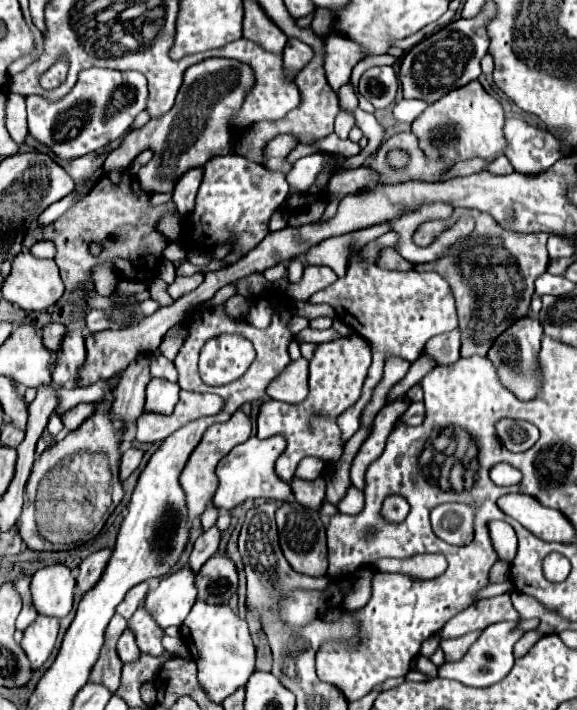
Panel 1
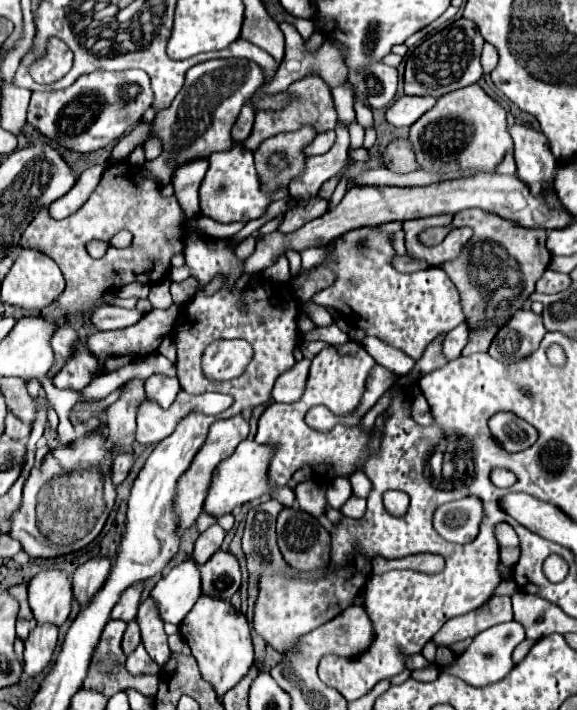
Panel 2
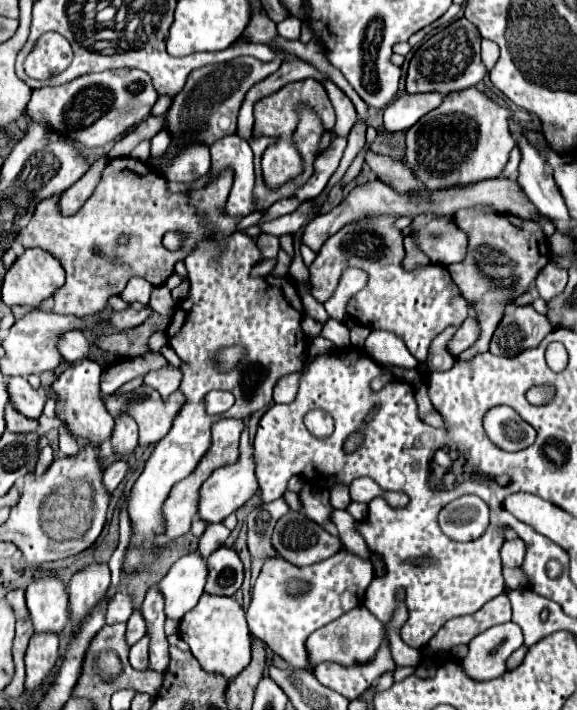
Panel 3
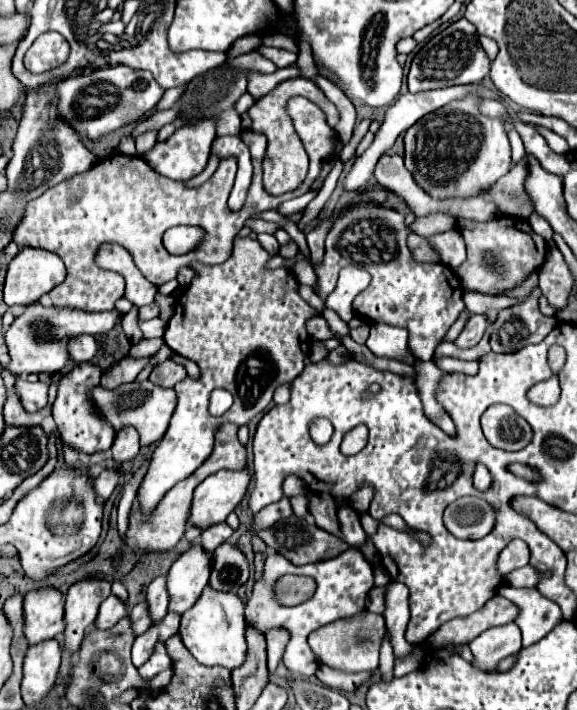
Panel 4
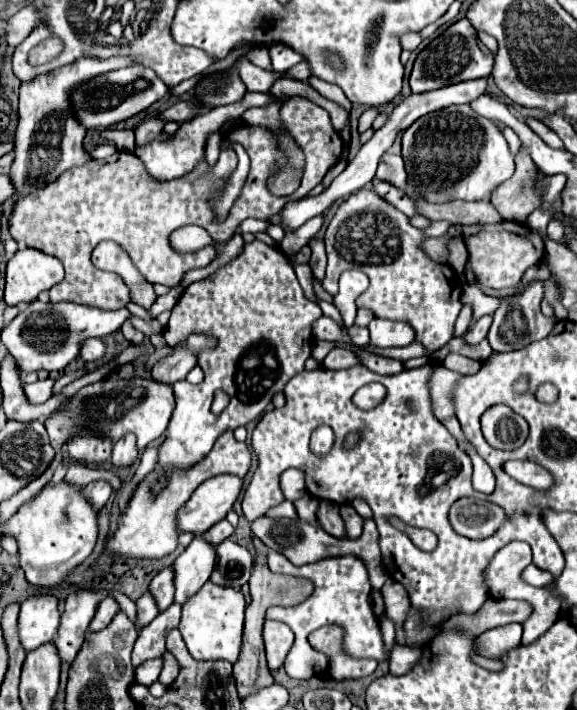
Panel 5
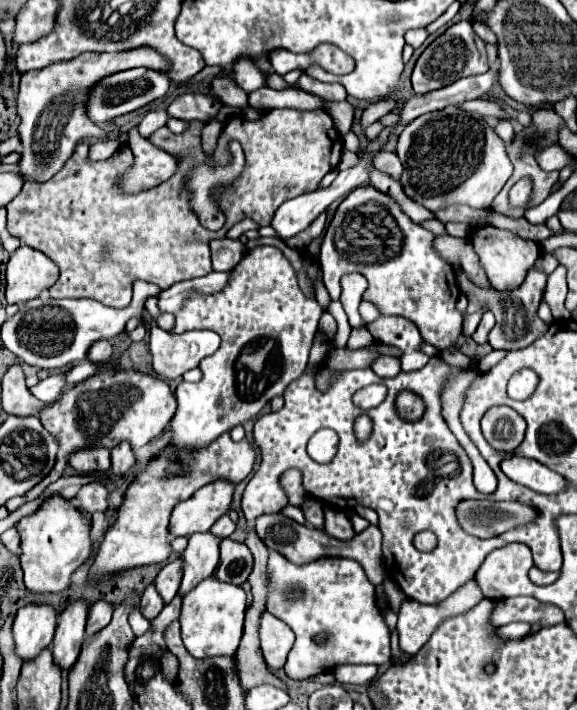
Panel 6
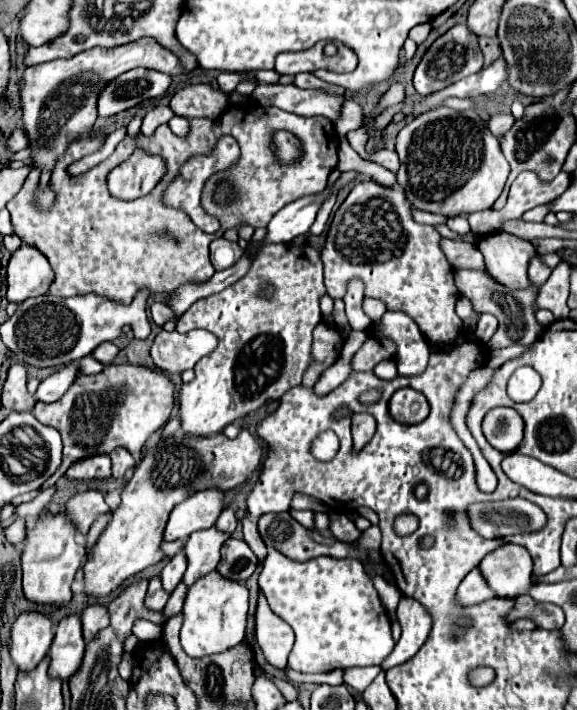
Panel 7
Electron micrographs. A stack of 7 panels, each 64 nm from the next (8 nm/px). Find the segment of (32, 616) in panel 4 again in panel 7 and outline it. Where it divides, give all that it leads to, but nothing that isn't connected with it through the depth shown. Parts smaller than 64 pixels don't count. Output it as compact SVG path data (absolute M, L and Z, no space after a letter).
M36 610L22 612L12 624L10 654L18 664L20 672L36 668L36 664L48 654L48 648L54 638L52 620Z

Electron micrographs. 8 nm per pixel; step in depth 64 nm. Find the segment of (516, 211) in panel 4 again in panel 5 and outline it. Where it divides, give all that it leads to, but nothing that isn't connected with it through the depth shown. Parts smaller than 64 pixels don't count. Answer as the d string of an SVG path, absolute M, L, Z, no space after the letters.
M522 148L516 156L516 170L512 178L502 182L490 198L490 202L504 220L524 224L530 212L540 206L540 192L534 188L536 174L536 164L532 164L532 158Z

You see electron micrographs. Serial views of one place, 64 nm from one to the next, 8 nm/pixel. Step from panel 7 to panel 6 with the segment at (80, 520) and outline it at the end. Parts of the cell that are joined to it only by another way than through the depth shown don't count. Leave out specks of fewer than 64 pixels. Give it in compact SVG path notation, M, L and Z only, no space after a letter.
M92 482L80 488L80 492L72 498L74 504L80 506L80 510L90 518L92 512L104 512L108 508L108 490L102 482Z

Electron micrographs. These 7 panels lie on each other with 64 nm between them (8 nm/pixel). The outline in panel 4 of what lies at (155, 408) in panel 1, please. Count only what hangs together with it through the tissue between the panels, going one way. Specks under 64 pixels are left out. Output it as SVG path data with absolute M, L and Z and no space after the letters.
M166 360L158 366L154 366L148 380L154 382L156 386L160 386L160 388L174 388L180 380L184 380L184 376L186 376L184 366L172 362L172 360Z

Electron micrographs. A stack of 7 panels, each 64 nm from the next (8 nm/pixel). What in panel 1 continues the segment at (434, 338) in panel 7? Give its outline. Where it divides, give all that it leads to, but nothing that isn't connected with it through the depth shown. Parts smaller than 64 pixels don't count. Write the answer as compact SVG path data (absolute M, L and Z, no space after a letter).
M358 252L350 258L350 266L344 278L308 298L310 304L330 304L342 322L346 322L352 330L356 330L372 344L372 366L366 376L362 396L356 404L352 404L352 408L344 410L338 416L342 442L348 442L358 430L360 412L370 402L376 384L382 380L382 368L388 356L414 362L422 354L424 344L430 340L430 336L450 332L458 326L454 296L442 276L436 272L382 270L374 262L360 264L358 258Z

